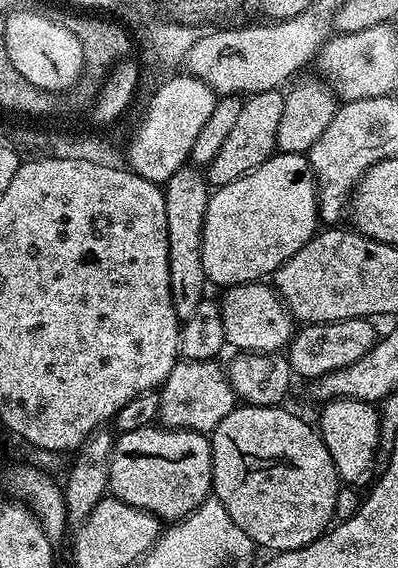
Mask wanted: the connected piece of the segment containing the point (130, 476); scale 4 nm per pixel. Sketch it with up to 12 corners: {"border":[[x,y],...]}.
{"border":[[152,425],[124,431],[110,494],[160,521],[212,494],[211,441]]}

